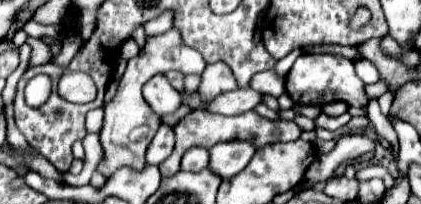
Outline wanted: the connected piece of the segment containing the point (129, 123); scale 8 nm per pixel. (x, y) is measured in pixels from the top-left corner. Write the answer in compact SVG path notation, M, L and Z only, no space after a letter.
M168 30L166 34L154 36L154 38L146 38L146 46L144 50L140 50L138 56L134 56L132 60L128 60L126 72L120 80L118 92L112 98L110 104L104 106L104 128L100 132L100 142L104 148L104 160L98 164L98 170L108 178L116 168L120 166L132 166L132 168L144 168L144 152L150 144L150 140L154 138L158 126L160 126L160 118L156 118L156 114L152 114L150 106L146 104L144 96L142 96L142 86L160 72L168 72L168 70L178 70L182 74L202 74L204 72L204 58L200 56L200 52L182 46L180 42L180 34L176 34L176 30Z

